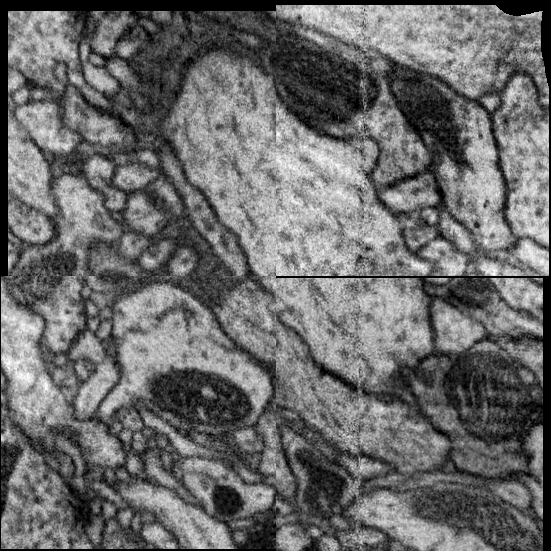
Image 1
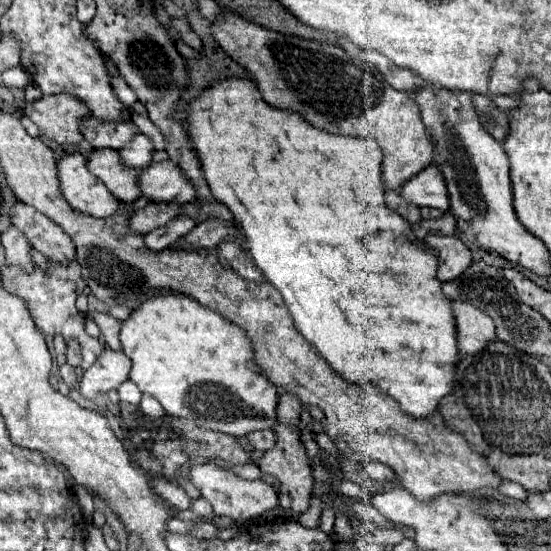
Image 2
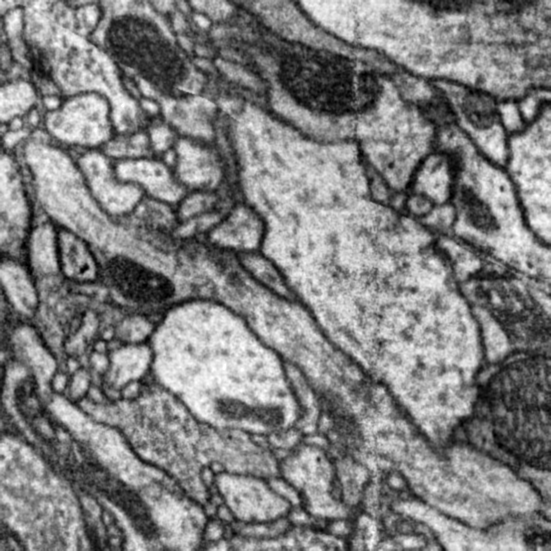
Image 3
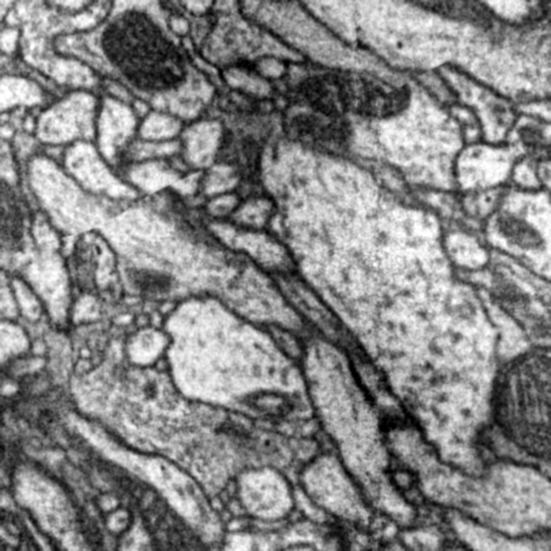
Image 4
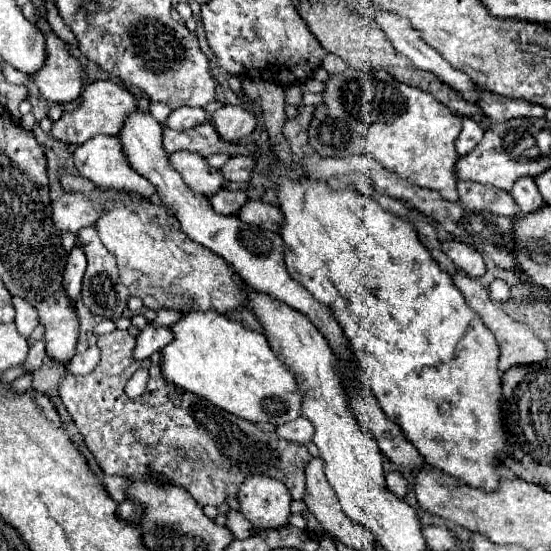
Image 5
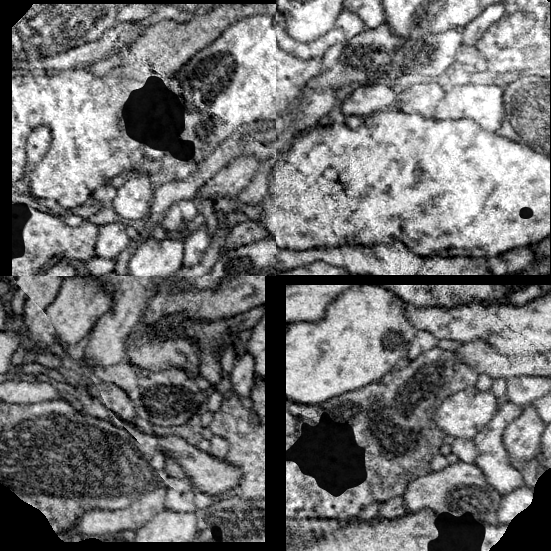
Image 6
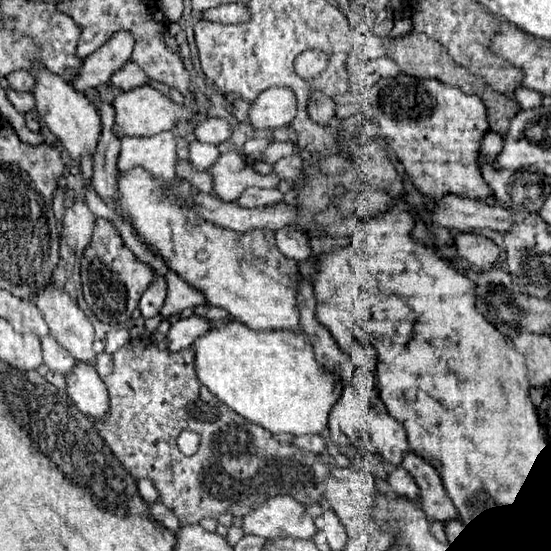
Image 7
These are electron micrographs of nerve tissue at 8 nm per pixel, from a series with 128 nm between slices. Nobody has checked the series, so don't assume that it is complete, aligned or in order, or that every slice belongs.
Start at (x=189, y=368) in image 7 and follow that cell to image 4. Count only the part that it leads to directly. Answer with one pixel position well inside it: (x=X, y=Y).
(x=143, y=410)

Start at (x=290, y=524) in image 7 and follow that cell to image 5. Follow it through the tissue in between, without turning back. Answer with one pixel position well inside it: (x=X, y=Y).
(x=267, y=504)

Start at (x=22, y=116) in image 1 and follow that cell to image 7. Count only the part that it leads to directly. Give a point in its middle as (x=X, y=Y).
(x=145, y=113)

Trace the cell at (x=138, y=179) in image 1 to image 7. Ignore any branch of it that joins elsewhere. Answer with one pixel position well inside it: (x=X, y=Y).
(x=215, y=131)

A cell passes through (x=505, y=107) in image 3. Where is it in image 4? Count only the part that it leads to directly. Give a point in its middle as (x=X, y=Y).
(x=480, y=167)

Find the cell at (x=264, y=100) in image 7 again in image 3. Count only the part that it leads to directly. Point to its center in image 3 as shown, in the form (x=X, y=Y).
(x=200, y=167)

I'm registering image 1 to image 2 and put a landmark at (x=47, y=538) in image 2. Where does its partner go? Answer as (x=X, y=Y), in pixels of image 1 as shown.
(x=48, y=536)

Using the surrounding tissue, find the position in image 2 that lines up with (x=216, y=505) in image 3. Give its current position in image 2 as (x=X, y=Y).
(x=206, y=501)

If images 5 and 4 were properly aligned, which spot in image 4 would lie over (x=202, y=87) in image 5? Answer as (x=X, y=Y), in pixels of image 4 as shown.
(x=191, y=91)

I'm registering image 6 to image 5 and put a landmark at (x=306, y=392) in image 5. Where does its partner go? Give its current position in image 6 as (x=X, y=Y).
(x=391, y=318)

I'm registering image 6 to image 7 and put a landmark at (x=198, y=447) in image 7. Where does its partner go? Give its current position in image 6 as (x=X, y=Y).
(x=366, y=432)

